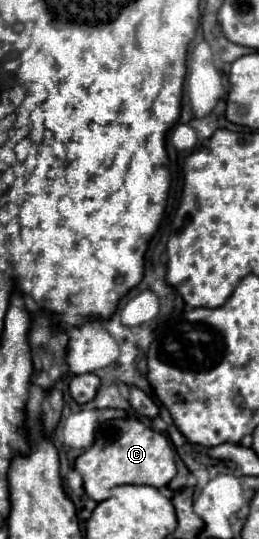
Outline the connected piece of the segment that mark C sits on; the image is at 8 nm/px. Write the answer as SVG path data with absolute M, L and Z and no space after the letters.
M111 419L101 423L95 443L77 457L77 473L83 477L83 489L93 501L105 501L117 485L151 485L165 487L177 473L169 441L137 419Z

